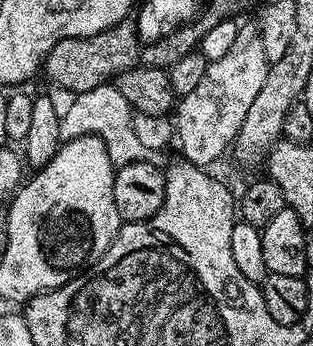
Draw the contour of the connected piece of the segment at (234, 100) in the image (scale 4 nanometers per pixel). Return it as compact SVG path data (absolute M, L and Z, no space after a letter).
M240 22L230 49L222 57L210 60L205 77L201 77L200 83L178 100L173 122L177 147L179 143L186 162L207 169L210 163L217 162L226 151L228 154L232 150L241 121L245 121L257 92L261 85L265 85L268 66L258 22Z

